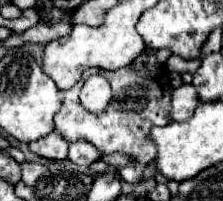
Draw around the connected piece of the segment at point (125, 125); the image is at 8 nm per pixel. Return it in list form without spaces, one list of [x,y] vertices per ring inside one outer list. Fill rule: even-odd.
[[[147,48],[131,66],[119,68],[119,70],[103,70],[103,68],[87,68],[79,82],[61,92],[63,106],[55,116],[55,132],[65,138],[67,142],[77,142],[77,140],[87,140],[91,142],[103,156],[113,154],[113,152],[123,152],[143,164],[149,164],[151,158],[155,158],[155,146],[147,142],[147,134],[153,126],[165,126],[169,124],[167,118],[167,106],[169,106],[169,96],[171,96],[171,84],[169,84],[169,74],[163,66],[155,62],[151,56],[151,50]],[[91,74],[103,74],[113,88],[113,100],[111,106],[103,114],[91,114],[79,104],[79,90],[83,82]]]

